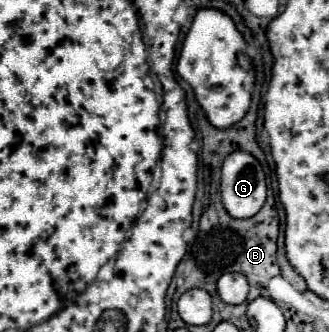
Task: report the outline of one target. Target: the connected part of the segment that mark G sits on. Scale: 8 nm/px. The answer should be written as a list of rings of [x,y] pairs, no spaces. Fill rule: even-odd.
[[[233,151],[223,161],[221,201],[229,215],[247,219],[259,213],[267,197],[265,173],[259,161],[245,151]]]

